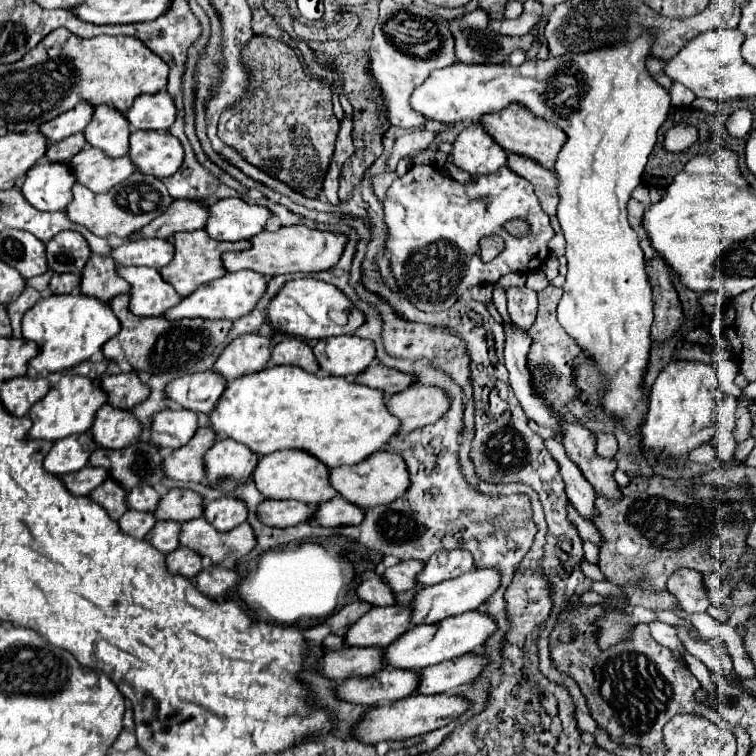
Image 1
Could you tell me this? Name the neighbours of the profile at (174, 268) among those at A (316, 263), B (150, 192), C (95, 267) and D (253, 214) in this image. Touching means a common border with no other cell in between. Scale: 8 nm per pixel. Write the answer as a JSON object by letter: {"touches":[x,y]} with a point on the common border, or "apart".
{"A":{"touches":[232,251]},"B":"apart","C":"apart","D":{"touches":[223,240]}}

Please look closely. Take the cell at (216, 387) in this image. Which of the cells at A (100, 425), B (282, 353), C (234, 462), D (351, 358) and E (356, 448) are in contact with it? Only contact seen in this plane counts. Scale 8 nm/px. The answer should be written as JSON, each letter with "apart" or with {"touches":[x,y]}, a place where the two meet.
{"A":"apart","B":"apart","C":"apart","D":"apart","E":{"touches":[218,398]}}

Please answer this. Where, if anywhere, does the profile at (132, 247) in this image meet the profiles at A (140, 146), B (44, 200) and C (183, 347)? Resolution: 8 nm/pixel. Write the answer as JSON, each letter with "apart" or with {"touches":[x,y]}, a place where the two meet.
{"A":"apart","B":"apart","C":"apart"}

